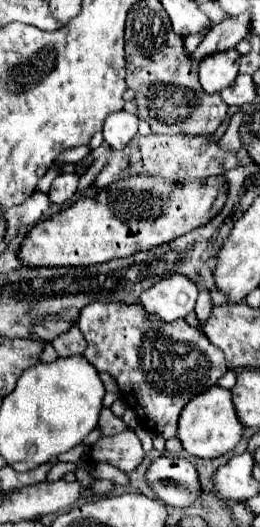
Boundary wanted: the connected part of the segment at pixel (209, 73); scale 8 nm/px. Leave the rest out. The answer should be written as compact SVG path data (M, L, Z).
M237 49L221 51L209 55L207 61L199 65L199 83L207 93L219 93L221 89L229 87L239 71L239 53Z

